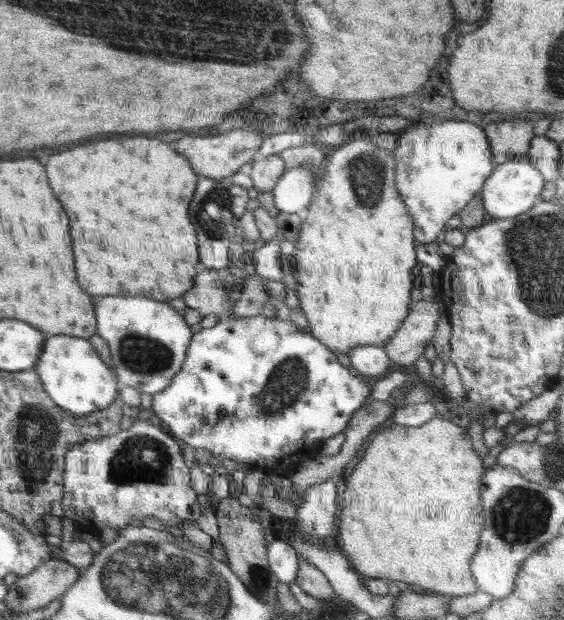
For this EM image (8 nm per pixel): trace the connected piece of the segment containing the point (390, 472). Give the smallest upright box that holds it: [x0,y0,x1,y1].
[338,416,486,597]

